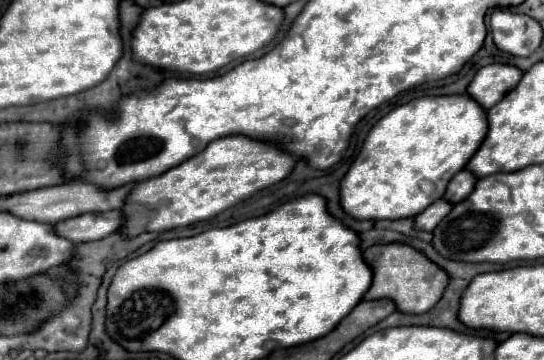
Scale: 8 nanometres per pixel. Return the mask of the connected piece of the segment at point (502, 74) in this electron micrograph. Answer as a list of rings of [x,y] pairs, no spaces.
[[[491,63],[477,71],[475,79],[467,87],[467,93],[475,97],[475,101],[479,101],[485,109],[491,109],[491,105],[497,105],[519,83],[519,77],[523,77],[519,67]]]

